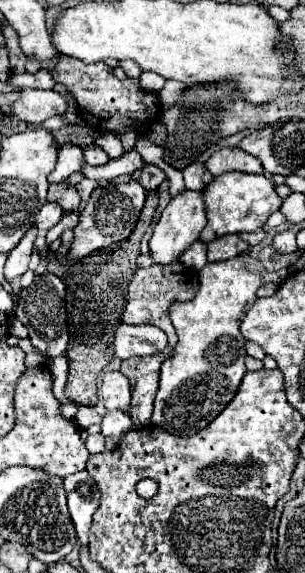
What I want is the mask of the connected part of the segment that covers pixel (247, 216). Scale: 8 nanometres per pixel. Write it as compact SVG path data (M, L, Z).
M228 172L212 180L212 184L204 190L204 202L208 212L208 224L200 234L200 242L208 244L226 234L252 232L266 224L268 216L282 206L282 198L274 190L274 182L264 174L242 174Z

